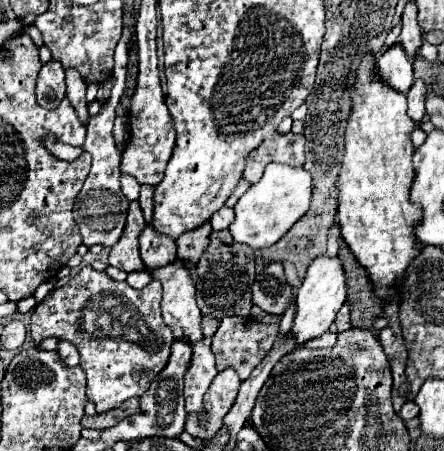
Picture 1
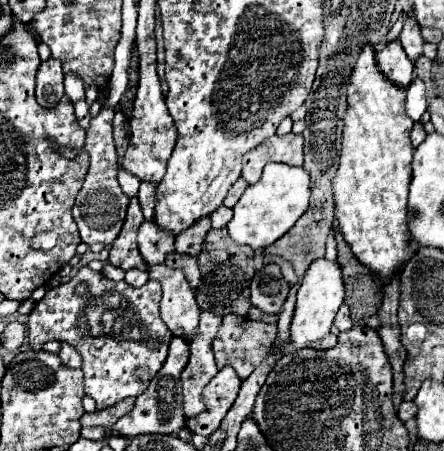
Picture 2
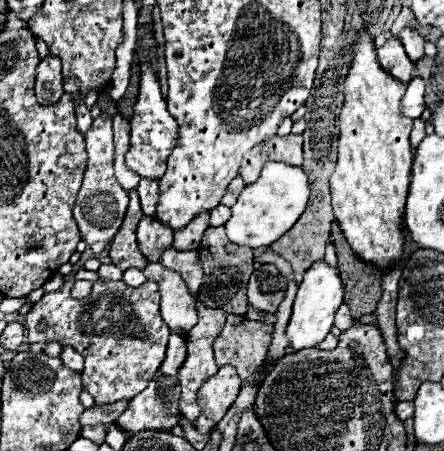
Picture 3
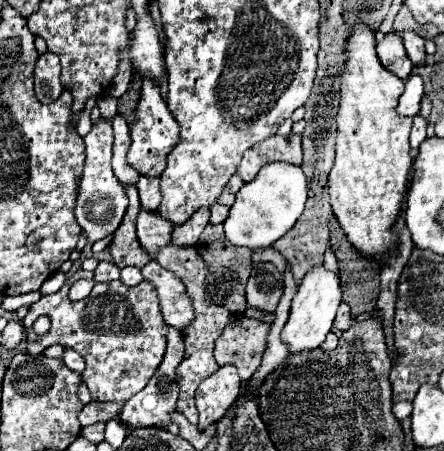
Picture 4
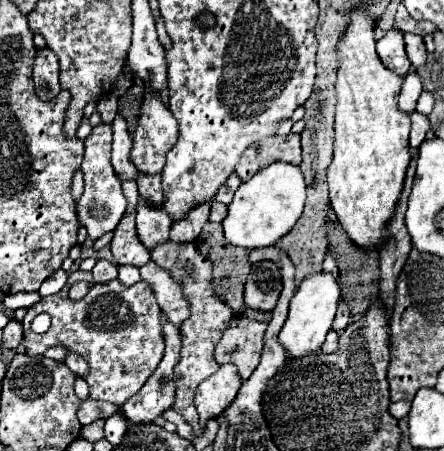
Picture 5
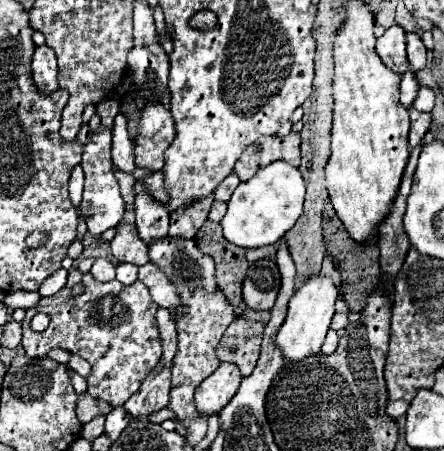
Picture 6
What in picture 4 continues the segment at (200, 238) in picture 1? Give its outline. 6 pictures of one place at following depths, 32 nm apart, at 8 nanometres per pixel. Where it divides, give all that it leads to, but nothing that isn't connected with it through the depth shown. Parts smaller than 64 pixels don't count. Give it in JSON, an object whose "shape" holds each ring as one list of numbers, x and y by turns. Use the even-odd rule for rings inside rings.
{"shape":[[208,208,196,210,184,224,174,226,172,244,176,244,176,246,196,246,204,226,208,224,208,218,210,218,210,210]]}

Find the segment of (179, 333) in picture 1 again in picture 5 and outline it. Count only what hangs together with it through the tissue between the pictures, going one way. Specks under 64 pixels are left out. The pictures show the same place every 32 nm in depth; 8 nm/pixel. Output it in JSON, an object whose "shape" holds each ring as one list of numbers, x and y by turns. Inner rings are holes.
{"shape":[[148,262,140,268,140,276,144,282,150,284,156,302,160,304,162,312,166,312,168,320,176,326,180,326,180,322,184,322,188,318,188,302,184,300,180,286,172,280,172,276,162,270,160,266]]}

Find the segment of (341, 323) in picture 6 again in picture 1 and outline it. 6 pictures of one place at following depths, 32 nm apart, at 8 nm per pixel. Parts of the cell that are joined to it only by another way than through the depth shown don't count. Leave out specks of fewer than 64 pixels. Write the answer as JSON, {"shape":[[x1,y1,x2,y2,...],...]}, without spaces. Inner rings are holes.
{"shape":[[346,304,338,310,338,316,336,316,336,322,334,322,334,324,336,324,338,332,346,332,346,330,352,328,352,322,350,322,350,310,348,310]]}

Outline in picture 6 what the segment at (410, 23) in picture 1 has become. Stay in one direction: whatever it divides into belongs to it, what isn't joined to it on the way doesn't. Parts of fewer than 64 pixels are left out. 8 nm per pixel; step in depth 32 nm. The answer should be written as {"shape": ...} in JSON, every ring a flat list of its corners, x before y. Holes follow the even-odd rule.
{"shape":[[408,34,406,36,406,50,408,50,410,70,414,74,418,74,426,66,426,46,422,44,418,34]]}

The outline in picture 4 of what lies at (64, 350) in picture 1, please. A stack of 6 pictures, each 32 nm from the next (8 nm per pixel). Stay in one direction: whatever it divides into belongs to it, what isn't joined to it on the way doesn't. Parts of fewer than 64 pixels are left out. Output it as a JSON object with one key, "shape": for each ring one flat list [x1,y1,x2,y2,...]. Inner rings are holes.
{"shape":[[66,348,66,352,64,352,64,364,70,368,70,370,74,370,74,372,84,372,84,368,86,368,86,362,84,362,84,358,78,354,78,352,74,352,74,350,70,350,70,348]]}

